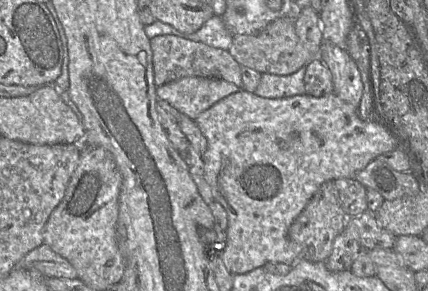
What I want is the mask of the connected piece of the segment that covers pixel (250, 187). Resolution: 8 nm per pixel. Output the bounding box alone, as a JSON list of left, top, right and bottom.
[195,90,395,275]

